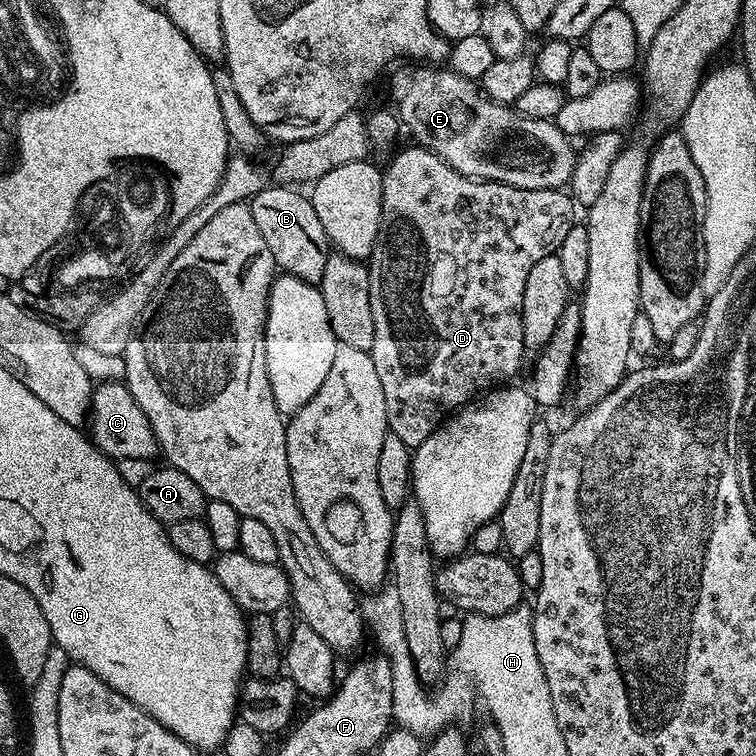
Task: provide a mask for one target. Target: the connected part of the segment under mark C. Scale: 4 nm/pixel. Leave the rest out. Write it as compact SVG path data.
M106 380L93 387L86 428L96 449L102 455L109 456L113 462L126 458L152 460L157 455L154 430L146 414L142 414L142 406L138 406L134 394L130 394L127 383L119 380Z

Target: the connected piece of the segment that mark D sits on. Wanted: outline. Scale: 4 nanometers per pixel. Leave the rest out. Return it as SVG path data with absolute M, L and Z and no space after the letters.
M411 146L412 148L404 148L392 161L388 164L388 169L383 169L382 175L382 210L380 211L380 229L376 235L376 245L372 248L370 263L368 264L368 277L370 278L370 314L374 314L374 346L372 347L372 361L374 362L374 370L378 370L378 382L382 382L382 394L386 394L386 410L388 411L388 431L391 435L402 438L402 442L406 442L406 446L415 450L419 444L426 442L426 438L430 438L430 434L434 434L436 429L453 415L457 410L464 407L465 404L475 401L481 394L487 393L489 390L503 385L516 371L520 368L520 362L524 358L526 345L524 335L522 334L522 294L526 294L526 277L530 274L530 270L542 258L553 255L556 249L562 246L562 238L566 238L566 233L572 229L573 224L577 223L578 211L577 205L574 203L573 197L567 191L558 188L543 188L542 190L522 190L515 188L509 184L499 184L496 180L474 180L471 176L463 176L458 170L450 167L445 160L438 154L434 154L429 148L423 146Z

